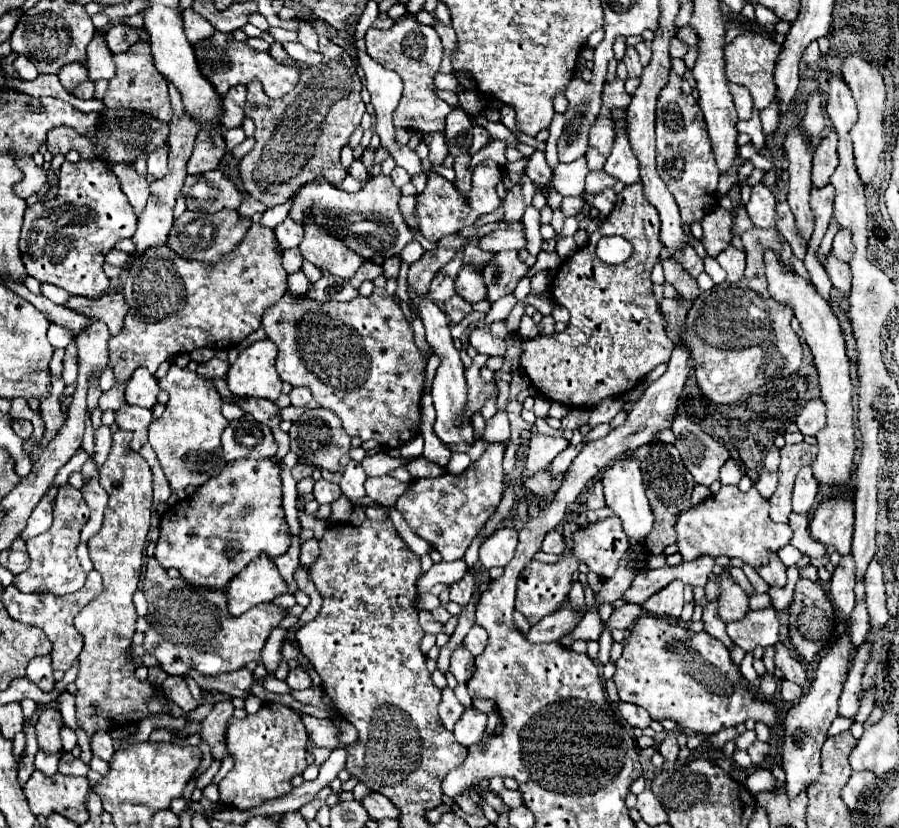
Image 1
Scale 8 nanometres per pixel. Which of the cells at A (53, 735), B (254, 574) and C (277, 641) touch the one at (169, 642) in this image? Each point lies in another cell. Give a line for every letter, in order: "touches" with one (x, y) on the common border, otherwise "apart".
A: apart
B: touches (245, 611)
C: touches (265, 643)

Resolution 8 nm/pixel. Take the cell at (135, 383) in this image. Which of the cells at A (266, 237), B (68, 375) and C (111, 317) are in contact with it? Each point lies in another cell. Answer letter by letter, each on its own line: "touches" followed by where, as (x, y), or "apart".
A: touches (137, 368)
B: apart
C: apart

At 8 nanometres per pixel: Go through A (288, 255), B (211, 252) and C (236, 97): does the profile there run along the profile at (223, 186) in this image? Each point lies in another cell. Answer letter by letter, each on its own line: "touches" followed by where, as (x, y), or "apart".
A: apart
B: touches (212, 212)
C: apart

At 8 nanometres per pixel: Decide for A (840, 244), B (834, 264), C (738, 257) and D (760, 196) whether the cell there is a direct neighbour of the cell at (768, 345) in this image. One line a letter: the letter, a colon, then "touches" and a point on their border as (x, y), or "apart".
A: apart
B: apart
C: touches (743, 271)
D: touches (763, 227)

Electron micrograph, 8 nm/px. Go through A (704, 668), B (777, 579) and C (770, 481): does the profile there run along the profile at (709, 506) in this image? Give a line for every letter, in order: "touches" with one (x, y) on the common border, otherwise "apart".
A: apart
B: touches (767, 561)
C: touches (759, 493)

